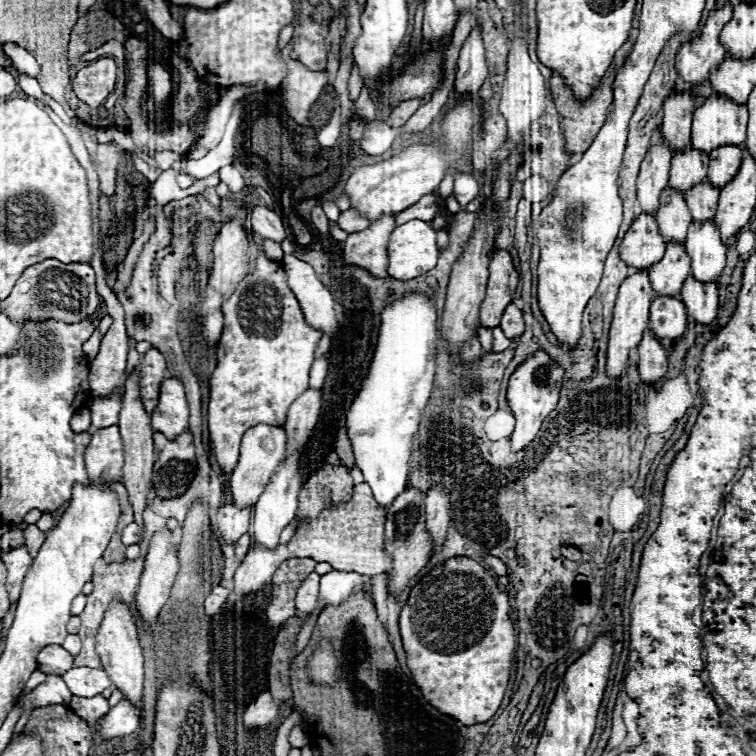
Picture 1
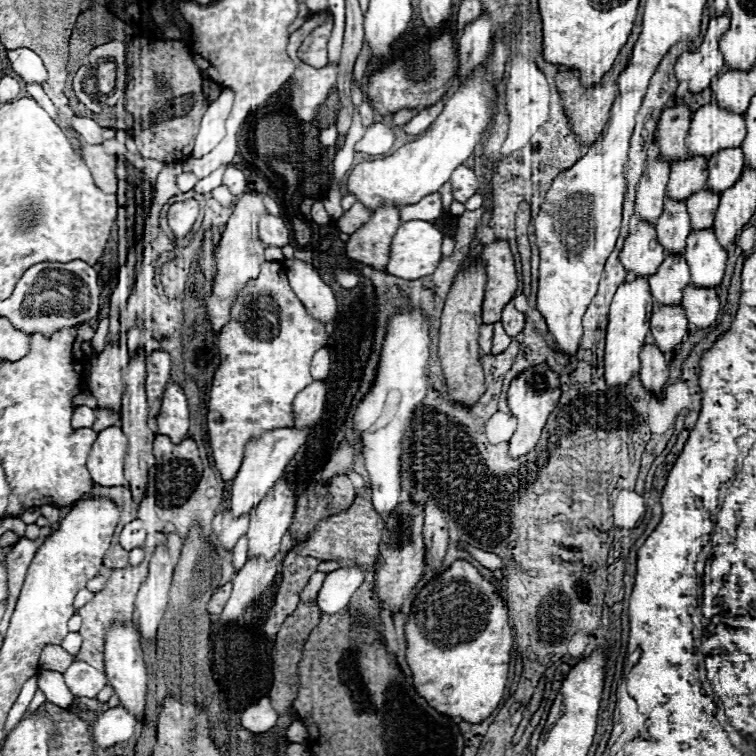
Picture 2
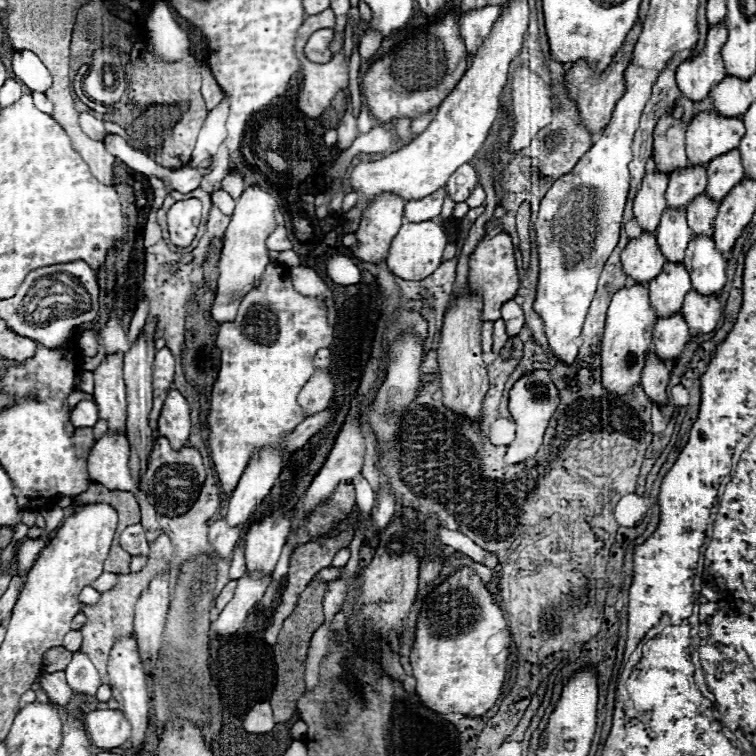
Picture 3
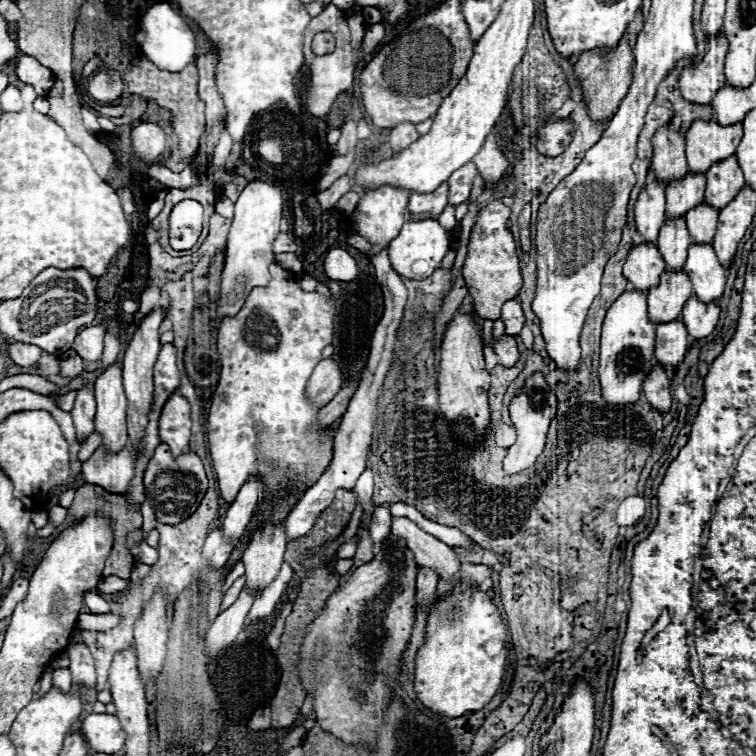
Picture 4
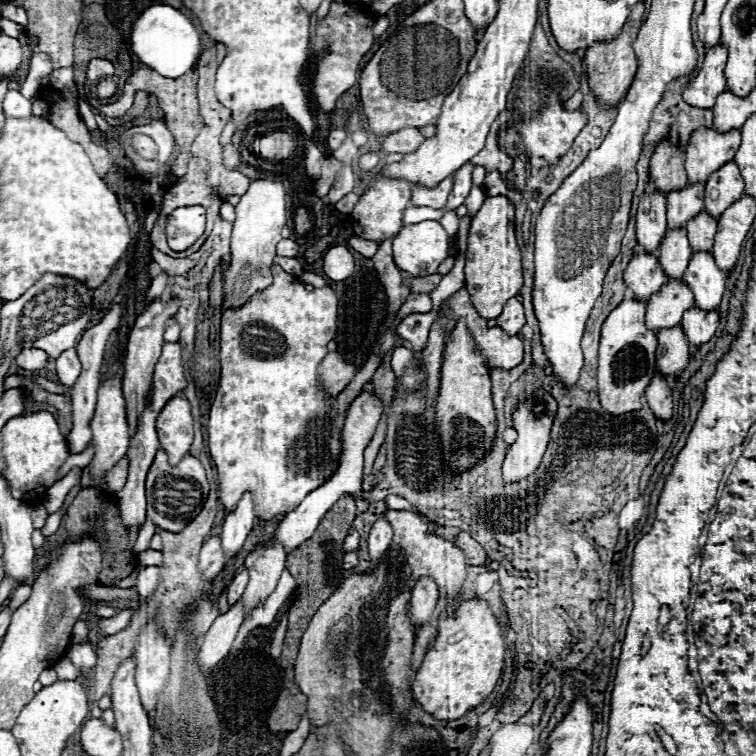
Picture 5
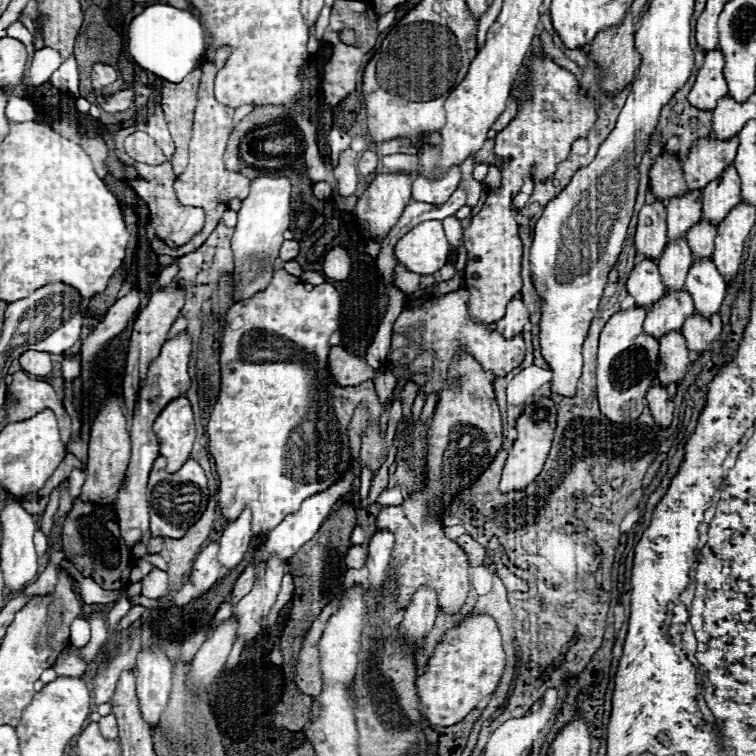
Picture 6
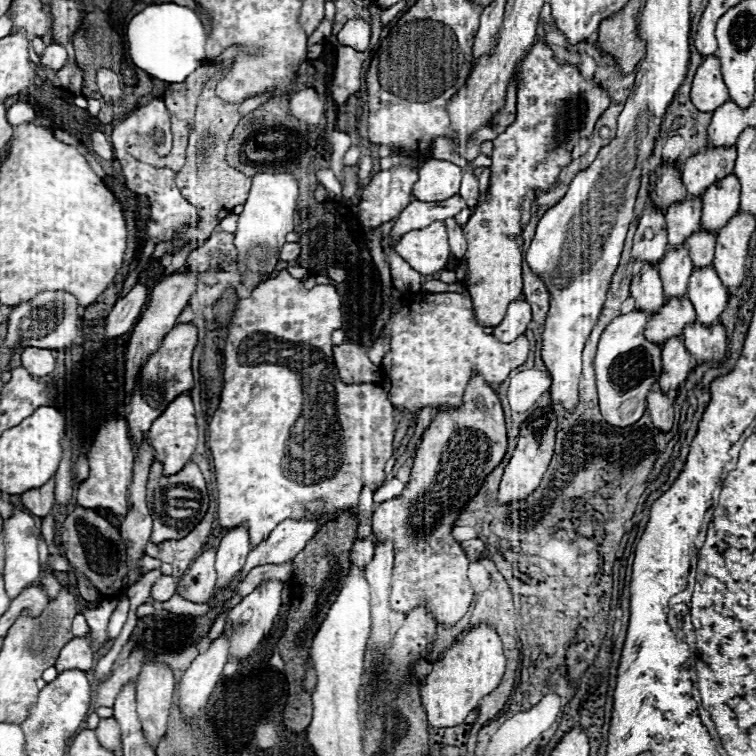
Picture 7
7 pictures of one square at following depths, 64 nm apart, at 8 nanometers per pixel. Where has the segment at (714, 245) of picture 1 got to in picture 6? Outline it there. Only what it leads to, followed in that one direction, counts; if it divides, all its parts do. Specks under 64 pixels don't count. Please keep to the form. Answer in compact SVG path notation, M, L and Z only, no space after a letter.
M694 260L684 288L692 294L696 312L704 318L716 314L726 296L726 280L720 276L712 260Z

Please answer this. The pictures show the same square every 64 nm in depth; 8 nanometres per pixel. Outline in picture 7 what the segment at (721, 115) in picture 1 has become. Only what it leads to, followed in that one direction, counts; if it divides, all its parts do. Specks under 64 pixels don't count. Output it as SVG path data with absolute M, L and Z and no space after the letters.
M706 146L700 154L690 156L682 166L682 182L690 196L702 196L706 188L724 176L728 176L734 168L736 146L730 148L712 148Z

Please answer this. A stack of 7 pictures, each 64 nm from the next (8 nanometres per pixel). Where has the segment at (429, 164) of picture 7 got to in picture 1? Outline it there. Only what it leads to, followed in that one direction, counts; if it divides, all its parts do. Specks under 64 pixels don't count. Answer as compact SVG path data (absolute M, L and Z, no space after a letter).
M422 196L414 206L396 214L396 224L406 224L408 220L432 220L438 212L438 196Z

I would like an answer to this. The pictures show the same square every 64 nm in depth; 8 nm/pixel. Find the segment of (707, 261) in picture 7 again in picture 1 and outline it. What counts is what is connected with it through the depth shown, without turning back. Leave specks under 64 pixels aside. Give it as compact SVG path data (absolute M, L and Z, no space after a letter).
M704 180L704 184L696 184L696 188L690 188L688 192L684 192L684 198L688 202L688 208L694 216L694 220L704 222L708 218L714 218L718 192L720 190L706 180Z

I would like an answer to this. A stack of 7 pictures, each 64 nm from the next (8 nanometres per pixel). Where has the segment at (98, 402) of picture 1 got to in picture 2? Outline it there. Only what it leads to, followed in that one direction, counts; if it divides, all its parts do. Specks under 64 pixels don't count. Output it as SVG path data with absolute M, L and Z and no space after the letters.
M98 406L98 408L94 408L94 414L96 414L96 420L94 420L94 426L92 426L94 432L100 432L108 426L116 426L120 422L120 416L116 412L108 410L108 408Z

